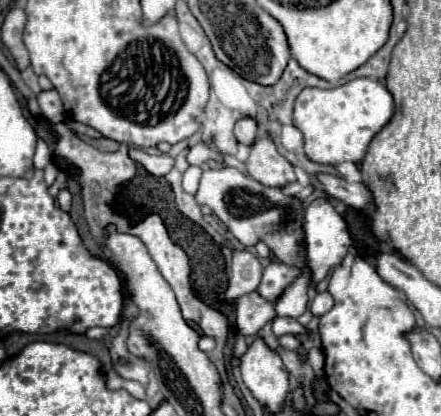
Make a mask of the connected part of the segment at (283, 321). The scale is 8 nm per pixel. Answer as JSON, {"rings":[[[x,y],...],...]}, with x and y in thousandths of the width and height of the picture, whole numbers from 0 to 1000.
{"rings":[[[624,762],[619,776],[615,776],[615,796],[637,810],[646,800],[660,800],[660,805],[678,805],[678,800],[692,800],[696,791],[673,772],[673,767],[655,767],[655,762]]]}

